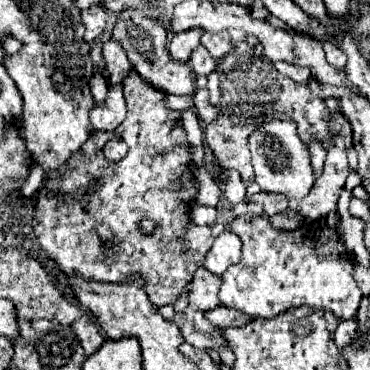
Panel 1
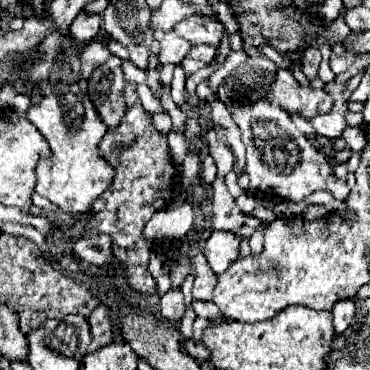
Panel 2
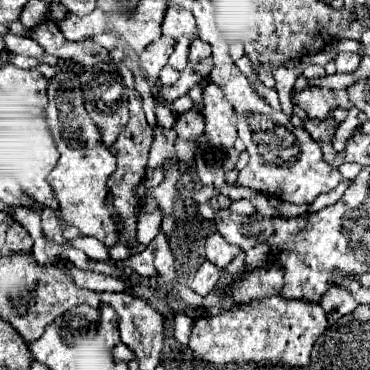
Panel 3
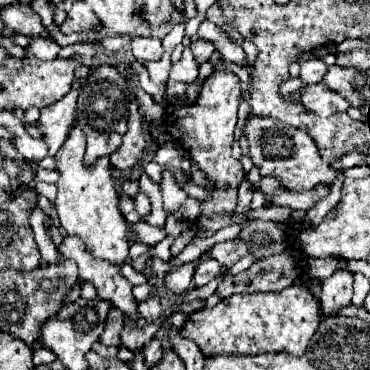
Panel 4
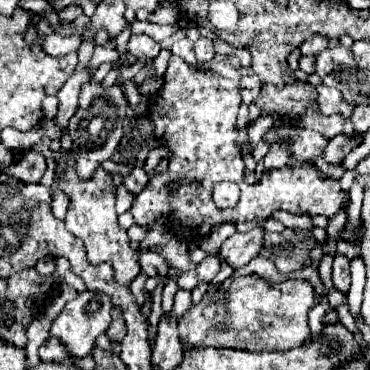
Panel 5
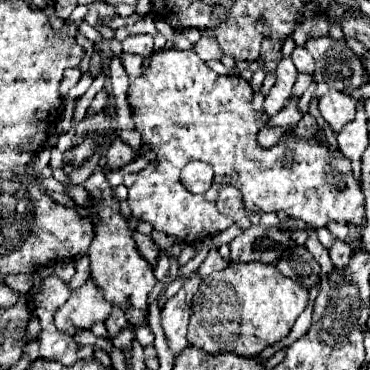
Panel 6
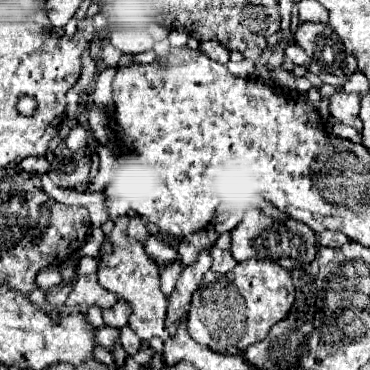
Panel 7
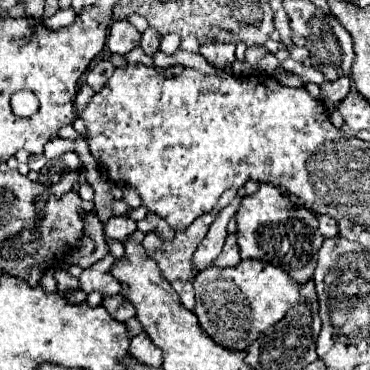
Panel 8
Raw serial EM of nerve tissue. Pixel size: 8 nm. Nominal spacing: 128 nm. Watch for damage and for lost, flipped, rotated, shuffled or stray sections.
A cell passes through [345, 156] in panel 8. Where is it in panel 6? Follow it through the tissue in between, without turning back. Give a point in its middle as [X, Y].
[185, 112]

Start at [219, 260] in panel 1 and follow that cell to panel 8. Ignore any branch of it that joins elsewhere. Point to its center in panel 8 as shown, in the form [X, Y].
[271, 230]

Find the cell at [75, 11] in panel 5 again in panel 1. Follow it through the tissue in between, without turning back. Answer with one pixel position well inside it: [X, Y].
[95, 18]

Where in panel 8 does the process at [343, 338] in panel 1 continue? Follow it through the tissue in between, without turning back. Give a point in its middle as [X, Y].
[328, 227]

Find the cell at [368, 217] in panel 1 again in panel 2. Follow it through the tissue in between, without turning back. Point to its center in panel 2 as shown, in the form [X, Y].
[282, 162]

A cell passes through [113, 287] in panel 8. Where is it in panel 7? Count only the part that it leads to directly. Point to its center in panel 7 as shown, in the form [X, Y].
[87, 293]

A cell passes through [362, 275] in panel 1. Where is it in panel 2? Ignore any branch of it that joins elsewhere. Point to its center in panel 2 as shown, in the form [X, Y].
[369, 290]

